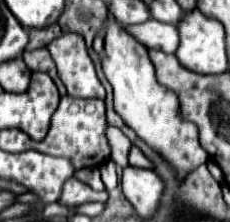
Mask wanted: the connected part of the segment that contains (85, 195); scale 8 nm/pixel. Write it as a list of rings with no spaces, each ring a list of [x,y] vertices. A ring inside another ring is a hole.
[[[69,178],[63,186],[63,194],[61,194],[61,204],[67,204],[67,206],[79,206],[79,204],[85,204],[85,202],[93,202],[93,200],[99,200],[99,202],[105,202],[107,200],[107,192],[93,192],[87,184],[79,182],[77,178]]]

